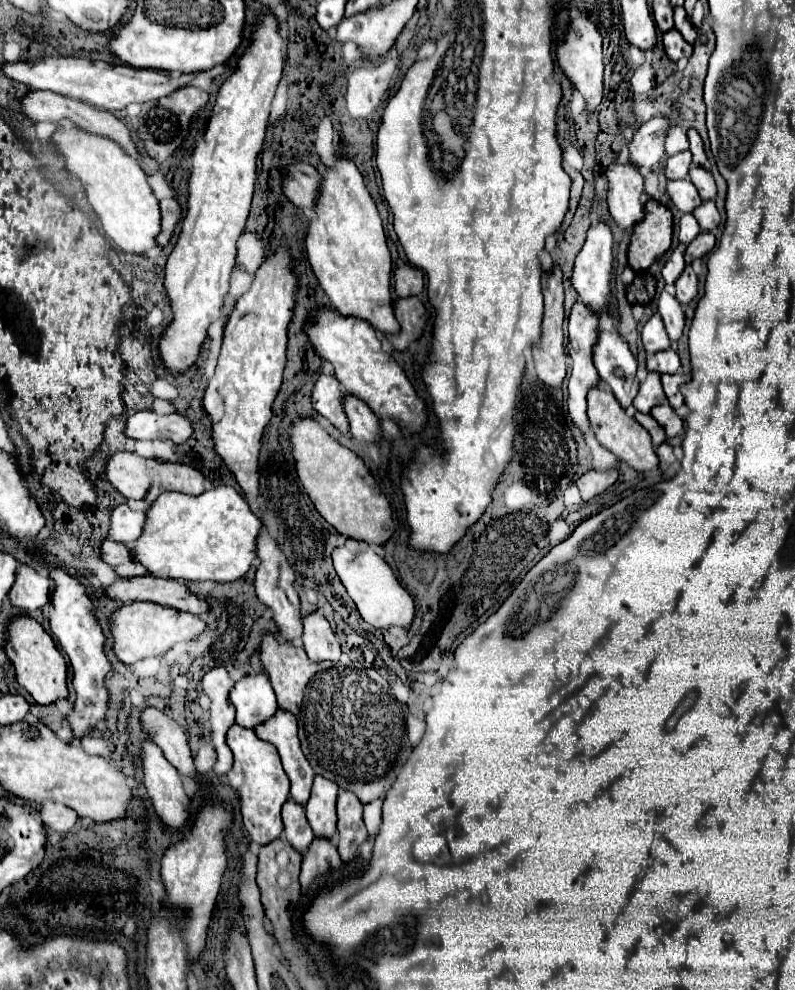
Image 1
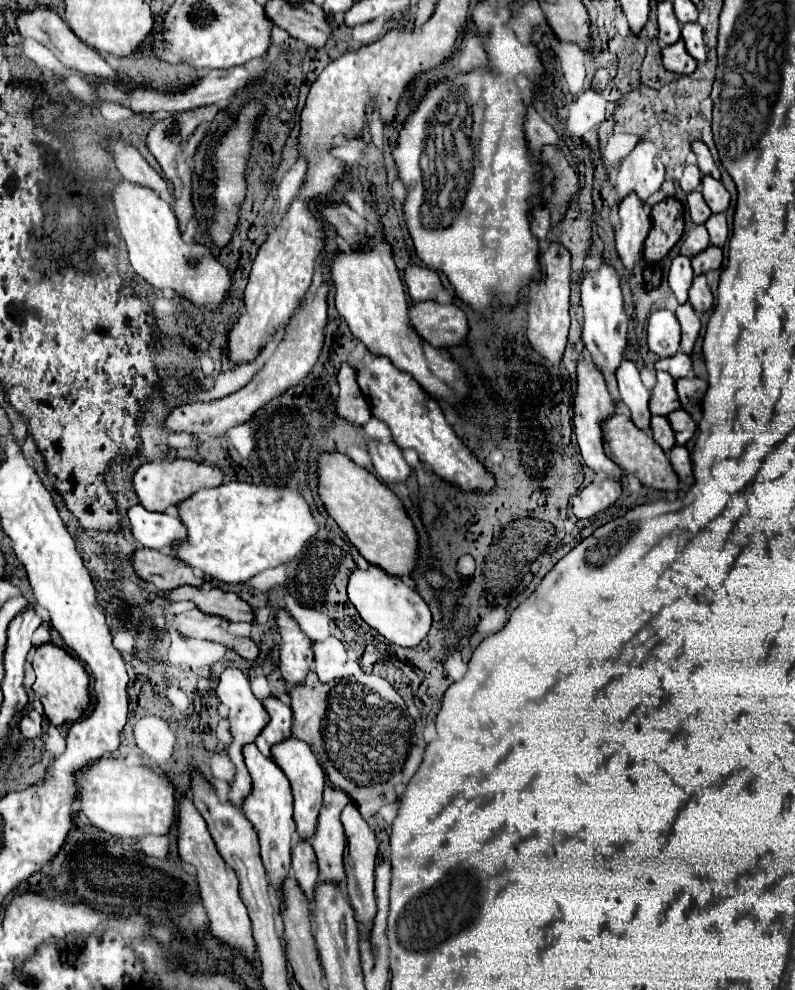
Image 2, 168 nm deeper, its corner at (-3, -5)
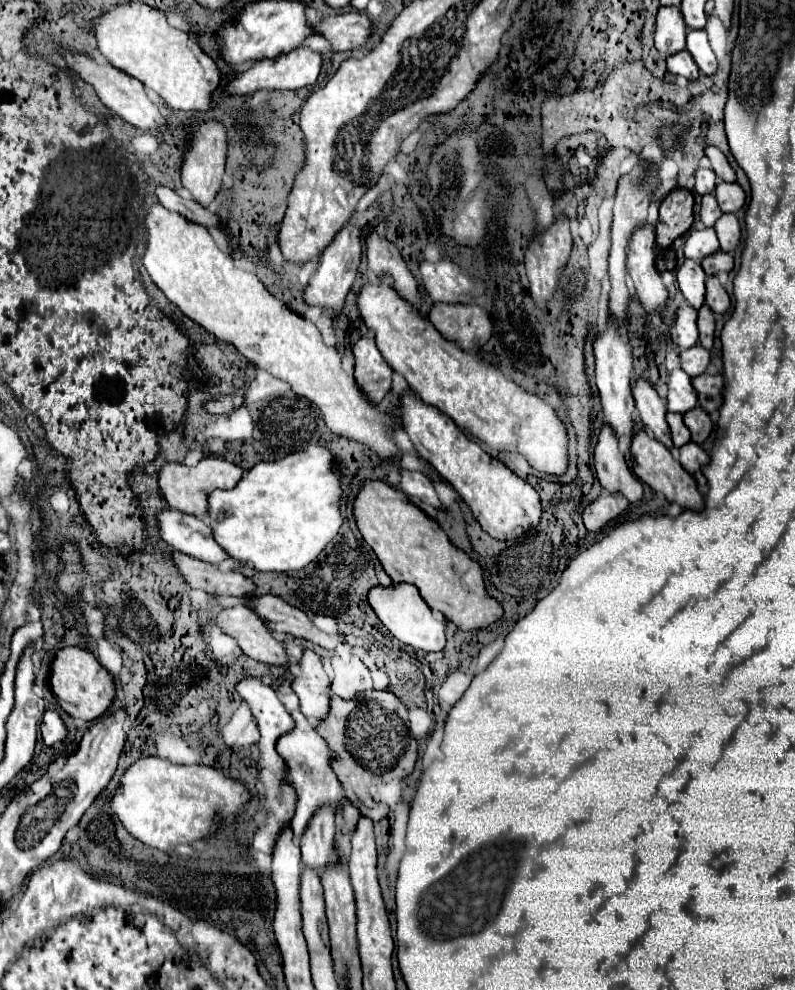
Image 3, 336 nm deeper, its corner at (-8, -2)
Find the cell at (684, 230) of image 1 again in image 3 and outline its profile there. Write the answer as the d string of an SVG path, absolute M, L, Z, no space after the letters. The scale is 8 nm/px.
M712 227L708 229L700 229L700 231L692 231L688 237L686 237L686 245L684 245L684 255L688 259L694 259L694 261L702 261L704 257L716 253L720 249L718 245L718 237L714 233Z

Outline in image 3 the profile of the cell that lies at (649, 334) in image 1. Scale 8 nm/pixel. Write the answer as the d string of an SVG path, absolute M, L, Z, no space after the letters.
M684 305L676 311L676 319L670 327L670 339L680 349L694 347L698 343L698 327L696 327L698 311L690 305Z

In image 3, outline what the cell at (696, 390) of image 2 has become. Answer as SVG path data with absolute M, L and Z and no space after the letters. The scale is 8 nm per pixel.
M702 373L692 379L692 387L696 389L698 403L704 411L712 413L722 405L722 385L724 385L722 375Z

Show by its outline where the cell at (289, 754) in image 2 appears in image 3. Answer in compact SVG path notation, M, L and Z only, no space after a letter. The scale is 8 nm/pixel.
M322 805L318 813L310 819L304 835L300 837L302 849L302 865L322 871L328 863L338 859L334 851L334 835L336 835L336 815L328 805Z

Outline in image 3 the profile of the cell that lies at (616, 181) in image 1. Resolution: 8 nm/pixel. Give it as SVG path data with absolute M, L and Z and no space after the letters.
M646 223L642 229L638 229L638 233L634 233L634 237L630 237L628 249L628 271L636 289L636 297L646 311L662 311L668 299L668 291L654 267L654 239L654 225Z

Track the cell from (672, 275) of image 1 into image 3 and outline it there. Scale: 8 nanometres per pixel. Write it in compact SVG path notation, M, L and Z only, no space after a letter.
M686 259L678 271L678 287L694 309L700 309L704 303L704 281L706 273L702 271L700 263Z

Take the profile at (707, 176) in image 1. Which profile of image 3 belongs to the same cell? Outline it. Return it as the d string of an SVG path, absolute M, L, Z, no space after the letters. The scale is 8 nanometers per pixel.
M720 181L716 185L714 195L718 199L722 213L736 213L738 209L742 209L744 199L746 199L746 195L738 183L726 183L726 181Z

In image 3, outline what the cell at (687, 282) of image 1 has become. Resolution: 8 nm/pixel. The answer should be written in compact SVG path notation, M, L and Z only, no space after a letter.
M714 275L706 279L706 305L714 313L724 313L730 307L730 297Z

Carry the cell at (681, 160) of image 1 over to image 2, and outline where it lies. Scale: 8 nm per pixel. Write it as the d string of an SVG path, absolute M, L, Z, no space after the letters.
M685 166L685 172L683 172L683 178L679 180L679 184L685 192L693 192L701 186L701 178L703 178L703 174L697 166Z

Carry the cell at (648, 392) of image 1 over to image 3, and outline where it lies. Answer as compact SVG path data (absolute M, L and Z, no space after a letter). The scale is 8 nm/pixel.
M682 369L670 371L668 379L668 405L666 409L694 409L698 403L696 391L690 385L690 377Z

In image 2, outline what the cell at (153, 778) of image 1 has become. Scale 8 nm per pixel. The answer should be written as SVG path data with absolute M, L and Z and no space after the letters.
M181 798L181 802L179 802L179 856L183 862L191 864L197 870L201 898L203 898L207 916L211 920L213 936L243 950L247 956L253 956L255 944L253 944L253 936L251 936L251 920L249 920L243 900L239 898L237 876L235 876L233 868L229 868L223 862L223 858L219 856L219 852L213 844L213 838L209 836L205 820L197 812L197 808L193 808L193 802L187 798Z

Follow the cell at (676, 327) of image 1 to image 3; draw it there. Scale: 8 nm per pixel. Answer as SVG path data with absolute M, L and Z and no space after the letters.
M702 305L702 309L698 309L698 331L700 331L700 345L704 349L712 349L714 343L714 313L710 311L708 305Z

